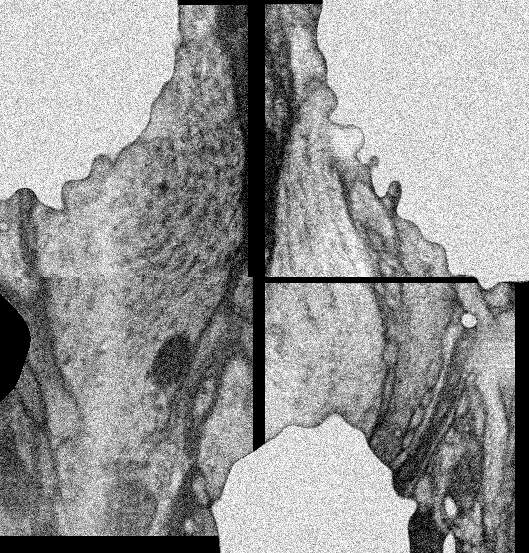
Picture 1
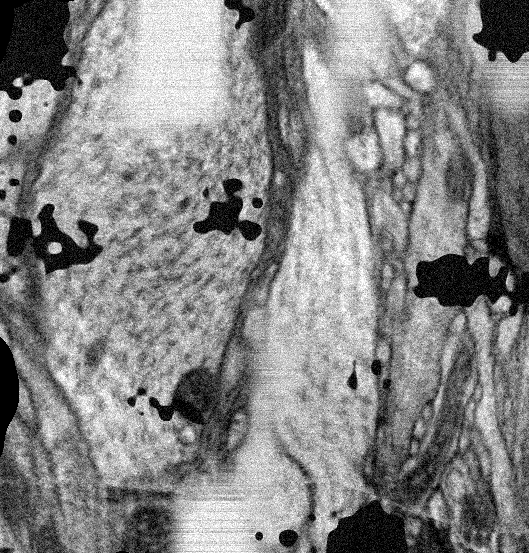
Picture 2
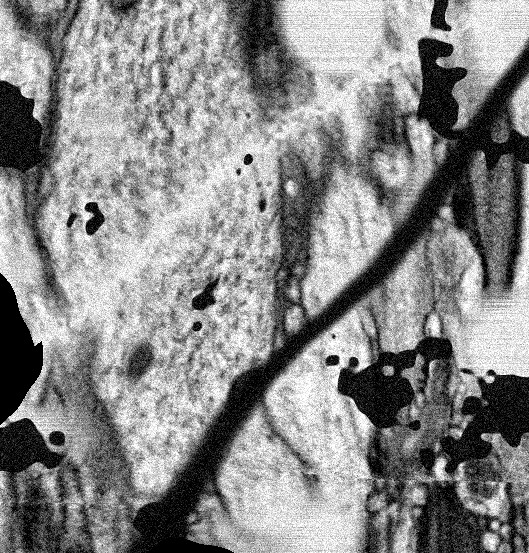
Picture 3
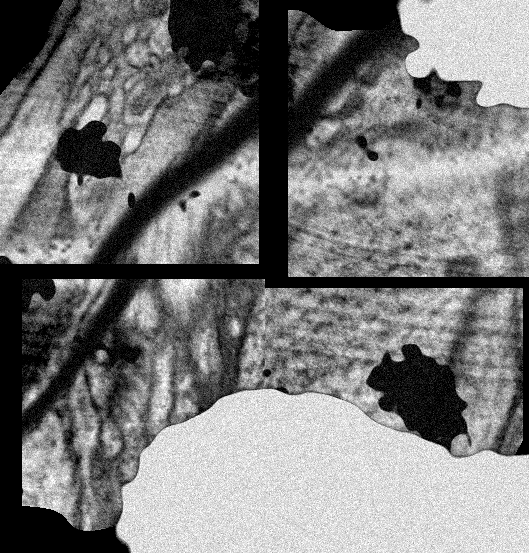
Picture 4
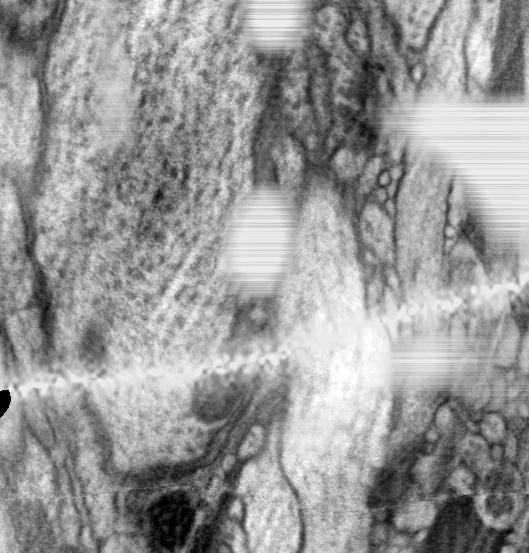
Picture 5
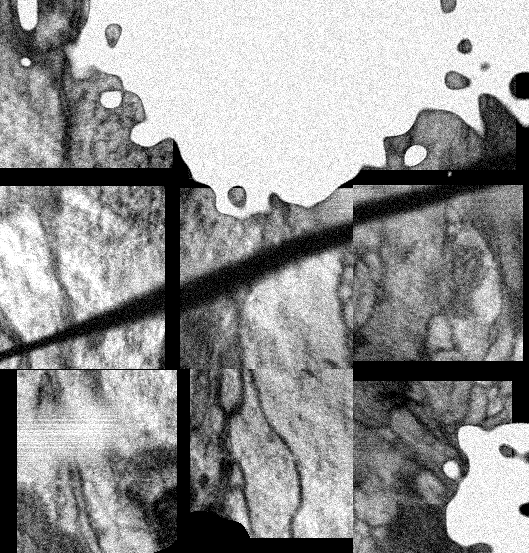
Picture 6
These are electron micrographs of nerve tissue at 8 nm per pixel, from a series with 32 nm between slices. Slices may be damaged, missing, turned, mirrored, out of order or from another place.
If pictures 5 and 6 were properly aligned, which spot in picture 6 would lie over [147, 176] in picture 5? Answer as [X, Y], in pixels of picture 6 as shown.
[164, 152]

